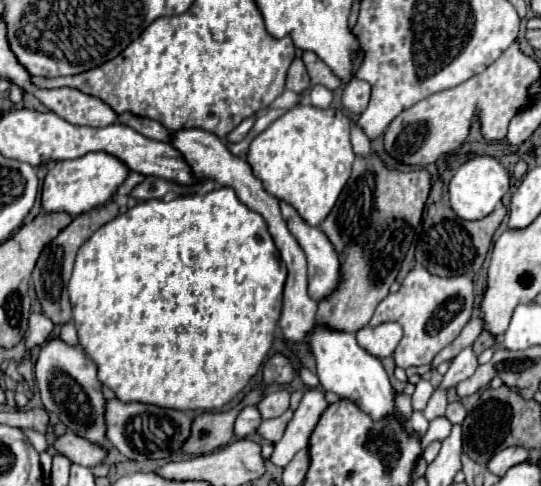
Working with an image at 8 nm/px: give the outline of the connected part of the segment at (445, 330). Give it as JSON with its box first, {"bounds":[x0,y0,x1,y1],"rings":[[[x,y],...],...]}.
{"bounds":[370,267,474,369],"rings":[[[414,267],[402,281],[400,289],[380,301],[370,325],[378,325],[382,321],[400,323],[404,329],[404,337],[394,351],[396,365],[402,369],[412,365],[428,365],[442,347],[446,347],[460,335],[464,325],[470,321],[472,305],[474,285],[470,277],[460,275],[444,279],[430,275],[424,267]]]}

